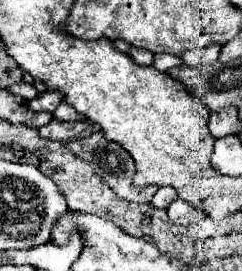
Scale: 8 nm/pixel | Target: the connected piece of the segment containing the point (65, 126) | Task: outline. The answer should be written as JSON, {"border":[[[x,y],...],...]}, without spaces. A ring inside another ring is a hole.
{"border":[[[52,119],[52,123],[40,127],[38,131],[40,131],[40,135],[46,137],[46,139],[52,139],[52,141],[64,141],[64,139],[76,139],[88,125],[90,125],[88,119],[72,121],[72,123]]]}

